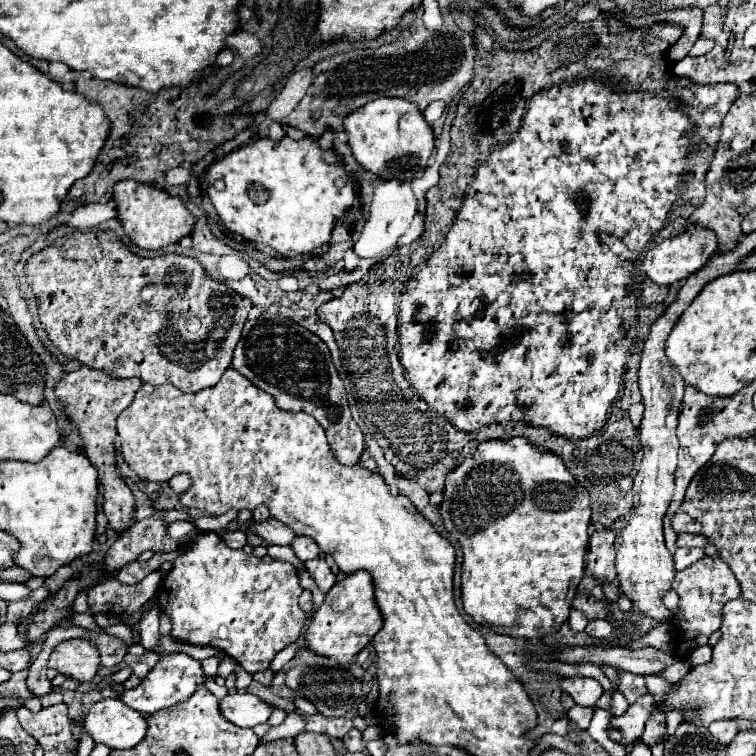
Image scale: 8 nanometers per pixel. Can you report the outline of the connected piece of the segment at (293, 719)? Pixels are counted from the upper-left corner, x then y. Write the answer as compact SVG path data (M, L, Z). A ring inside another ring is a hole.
M292 711L292 713L284 719L284 723L278 725L278 727L272 727L272 729L264 735L264 739L266 739L266 741L284 739L284 737L290 739L290 737L296 737L300 731L304 731L304 719L302 719L300 713Z

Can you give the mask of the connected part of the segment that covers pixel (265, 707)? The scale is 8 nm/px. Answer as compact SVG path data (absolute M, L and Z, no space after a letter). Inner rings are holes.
M232 693L220 701L220 709L238 727L256 727L268 721L274 707L252 693Z

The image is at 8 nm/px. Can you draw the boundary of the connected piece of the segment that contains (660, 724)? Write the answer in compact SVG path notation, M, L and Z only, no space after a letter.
M654 713L648 723L646 723L646 729L644 729L644 735L642 735L642 741L650 747L652 743L660 741L662 737L666 735L666 723L664 723L664 715L662 713Z

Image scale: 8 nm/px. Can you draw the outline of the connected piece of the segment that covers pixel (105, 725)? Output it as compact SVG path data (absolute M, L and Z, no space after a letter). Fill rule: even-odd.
M116 697L94 703L84 717L84 729L94 739L94 743L104 743L110 749L130 749L146 735L146 721L138 711L130 709Z

